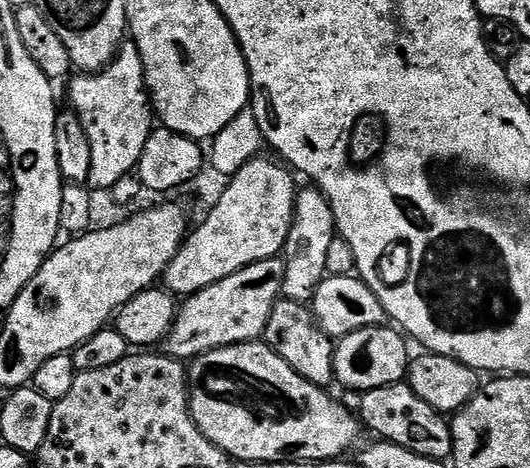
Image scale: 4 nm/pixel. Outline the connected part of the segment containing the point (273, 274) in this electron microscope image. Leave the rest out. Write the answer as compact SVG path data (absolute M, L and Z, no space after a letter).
M281 256L252 263L212 287L193 293L177 306L176 316L169 333L164 338L164 352L189 363L201 353L228 345L239 345L245 341L257 341L268 327L268 315L282 297L282 284L286 274L286 262Z

